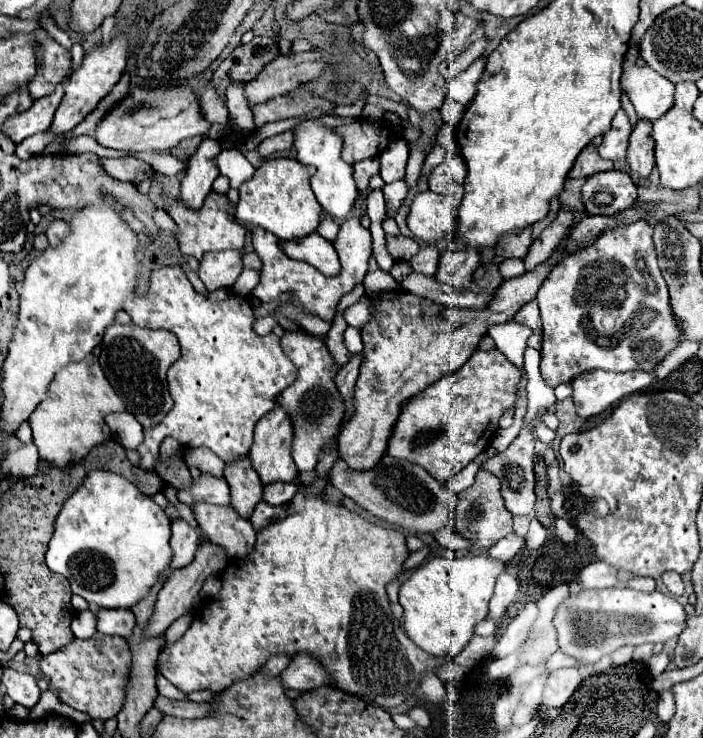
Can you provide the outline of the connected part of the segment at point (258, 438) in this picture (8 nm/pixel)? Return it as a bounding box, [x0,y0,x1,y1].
[249,403,297,485]

